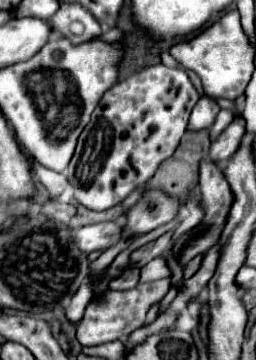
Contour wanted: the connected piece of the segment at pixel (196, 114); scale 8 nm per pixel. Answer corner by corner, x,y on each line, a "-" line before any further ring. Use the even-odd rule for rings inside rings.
201,95
197,105
193,107
191,111
191,119
189,119
189,129
207,129
213,125
215,117
219,113
219,105
213,97
207,97
207,95

